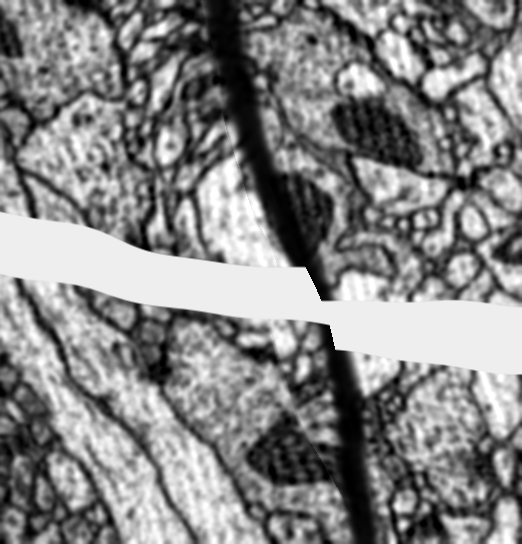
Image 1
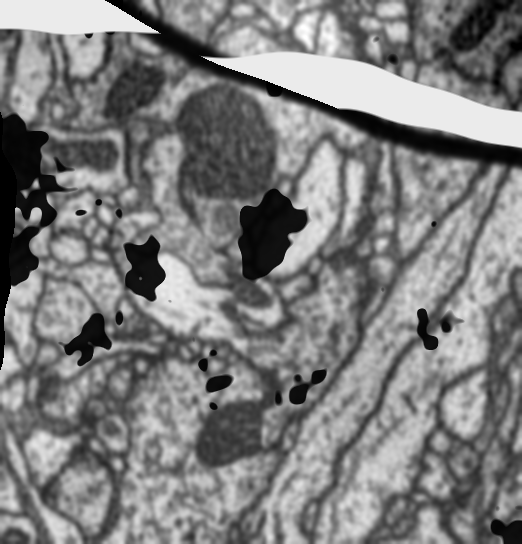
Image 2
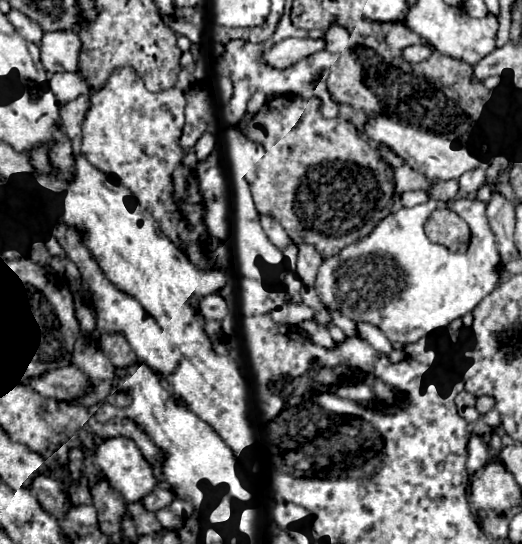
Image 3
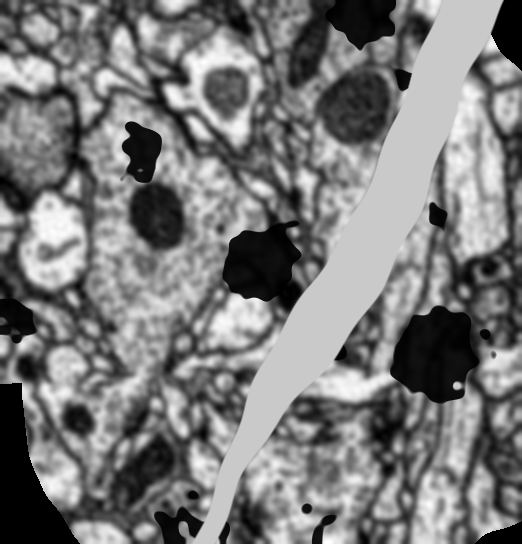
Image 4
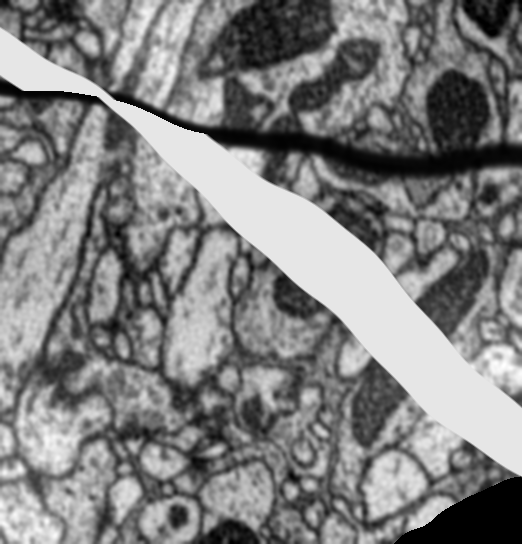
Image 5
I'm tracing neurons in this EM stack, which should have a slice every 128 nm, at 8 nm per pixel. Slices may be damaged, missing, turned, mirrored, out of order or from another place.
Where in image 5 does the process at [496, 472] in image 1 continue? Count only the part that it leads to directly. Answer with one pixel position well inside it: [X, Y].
[498, 77]

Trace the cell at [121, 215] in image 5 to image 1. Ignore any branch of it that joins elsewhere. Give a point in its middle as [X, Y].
[149, 332]

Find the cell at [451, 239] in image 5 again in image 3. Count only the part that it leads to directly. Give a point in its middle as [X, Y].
[469, 181]

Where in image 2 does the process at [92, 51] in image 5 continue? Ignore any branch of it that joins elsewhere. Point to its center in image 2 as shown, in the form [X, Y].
[437, 481]

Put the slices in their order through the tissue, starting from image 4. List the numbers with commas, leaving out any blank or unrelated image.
4, 2, 1, 3, 5

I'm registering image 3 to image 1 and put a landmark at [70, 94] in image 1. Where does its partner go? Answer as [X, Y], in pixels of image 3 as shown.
[139, 79]

